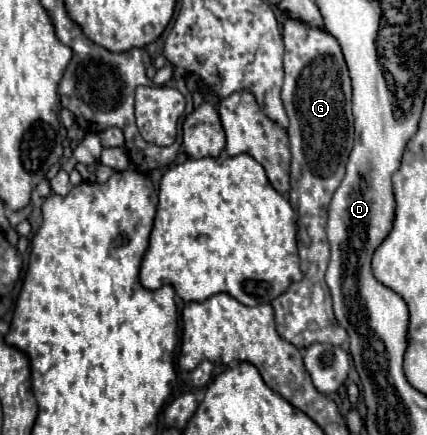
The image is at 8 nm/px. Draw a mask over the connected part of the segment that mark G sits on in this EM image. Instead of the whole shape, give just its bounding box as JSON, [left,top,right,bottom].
[271,16,353,350]

